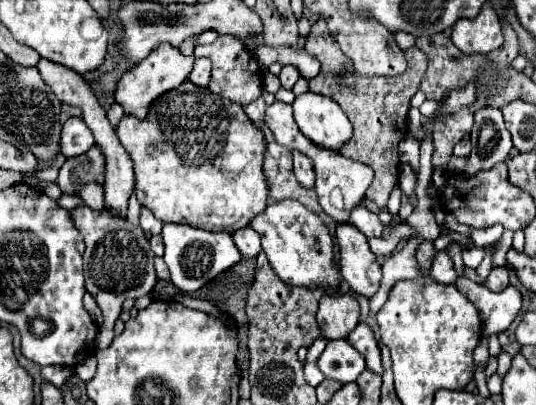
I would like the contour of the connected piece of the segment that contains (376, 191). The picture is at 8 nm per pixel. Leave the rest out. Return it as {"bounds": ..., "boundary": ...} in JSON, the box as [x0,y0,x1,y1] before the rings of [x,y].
{"bounds":[305,20,427,210],"boundary":[[[317,20],[311,26],[311,34],[305,42],[305,50],[321,62],[321,72],[317,78],[309,82],[309,90],[335,100],[343,108],[347,118],[351,120],[353,136],[351,136],[351,142],[343,146],[341,154],[373,168],[373,182],[365,196],[383,210],[387,206],[391,188],[397,184],[397,176],[399,176],[397,144],[407,136],[409,100],[419,90],[419,82],[427,70],[427,54],[423,54],[417,48],[409,48],[405,52],[407,70],[395,78],[381,78],[381,76],[379,78],[351,78],[353,66],[339,50],[339,44],[331,38],[327,24],[323,20]]]}

